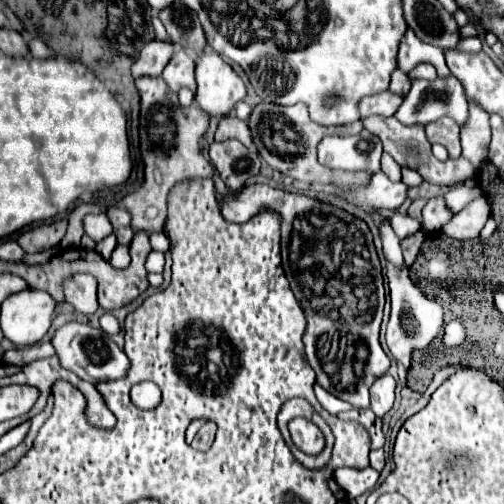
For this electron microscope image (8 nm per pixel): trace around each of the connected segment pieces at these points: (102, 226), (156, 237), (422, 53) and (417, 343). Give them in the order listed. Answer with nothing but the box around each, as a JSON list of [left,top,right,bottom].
[[83,213,111,241],[149,231,169,253],[399,29,449,77],[387,263,443,367]]

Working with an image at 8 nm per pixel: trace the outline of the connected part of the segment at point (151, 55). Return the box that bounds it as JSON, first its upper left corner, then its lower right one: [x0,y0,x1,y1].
[131,39,175,77]

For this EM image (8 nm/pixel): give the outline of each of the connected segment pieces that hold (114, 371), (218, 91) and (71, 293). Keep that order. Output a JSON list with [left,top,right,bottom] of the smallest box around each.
[[51,321,129,383],[195,45,245,117],[63,275,97,315]]

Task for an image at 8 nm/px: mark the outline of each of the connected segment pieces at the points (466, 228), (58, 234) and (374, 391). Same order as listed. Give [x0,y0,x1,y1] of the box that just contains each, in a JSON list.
[[441,197,491,241],[17,219,67,253],[371,373,395,417]]

